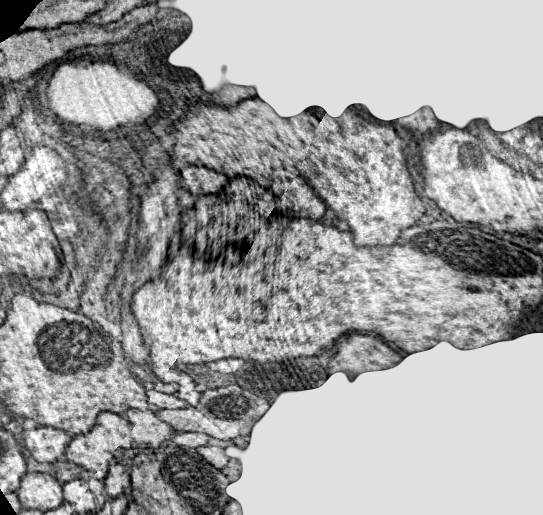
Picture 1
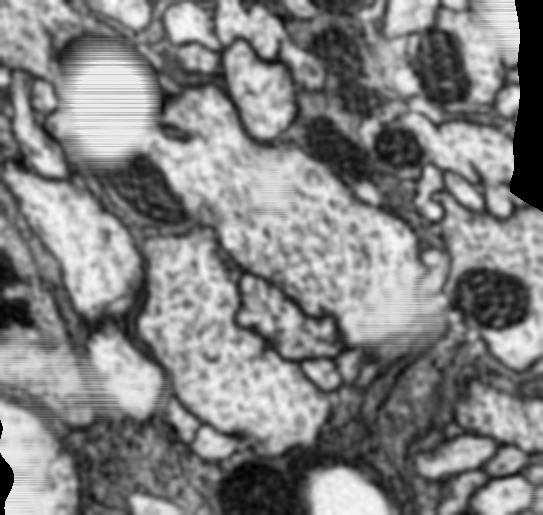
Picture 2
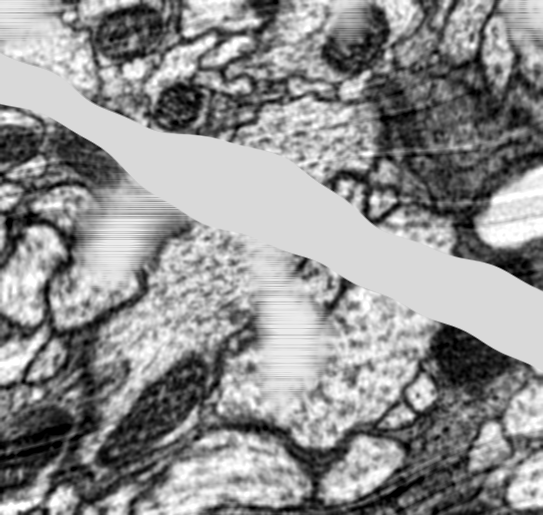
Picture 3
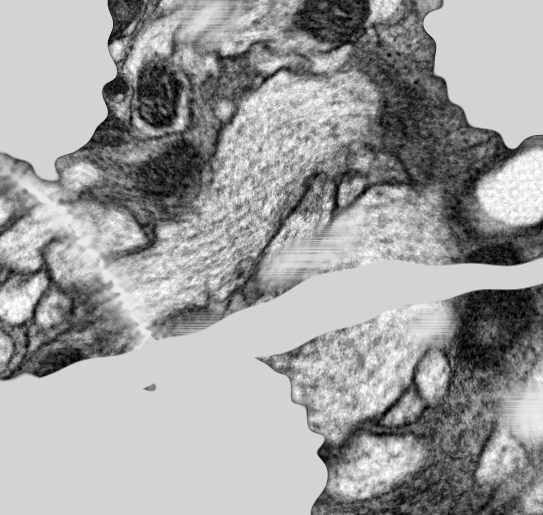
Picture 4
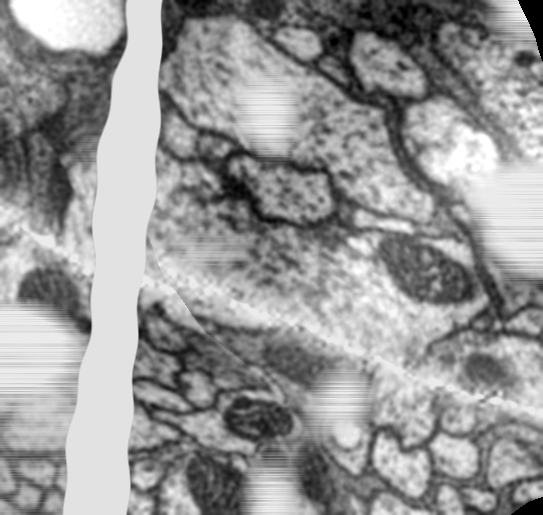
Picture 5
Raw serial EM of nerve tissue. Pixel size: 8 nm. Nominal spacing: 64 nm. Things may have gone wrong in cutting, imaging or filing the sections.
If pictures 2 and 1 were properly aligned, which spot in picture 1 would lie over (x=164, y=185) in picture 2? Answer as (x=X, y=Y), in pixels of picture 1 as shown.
(x=441, y=261)

